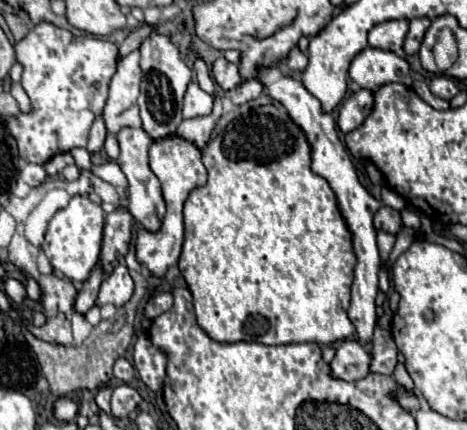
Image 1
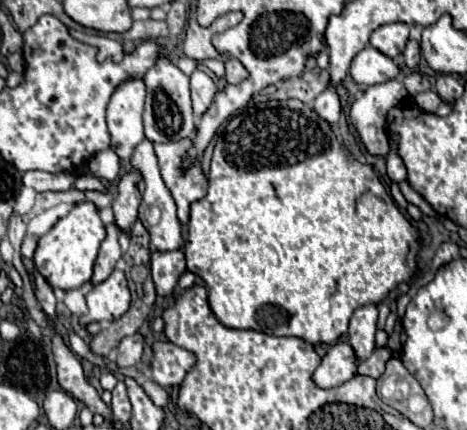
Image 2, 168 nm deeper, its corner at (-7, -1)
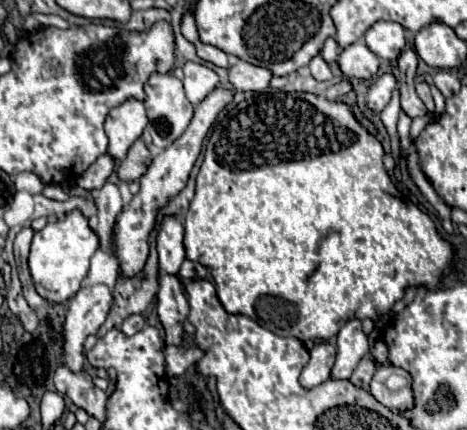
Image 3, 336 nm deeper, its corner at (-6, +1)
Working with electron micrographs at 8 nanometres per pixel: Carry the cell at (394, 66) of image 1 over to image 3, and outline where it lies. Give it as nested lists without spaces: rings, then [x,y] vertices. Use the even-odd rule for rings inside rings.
[[[358,39],[340,51],[338,65],[348,79],[372,79],[378,71],[378,57],[366,47],[364,39]]]

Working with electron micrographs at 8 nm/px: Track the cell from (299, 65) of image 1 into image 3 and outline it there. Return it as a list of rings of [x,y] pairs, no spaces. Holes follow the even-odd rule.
[[[330,37],[326,43],[324,43],[323,49],[322,49],[322,54],[323,54],[323,59],[327,63],[331,63],[337,60],[338,55],[339,55],[340,49],[338,46],[338,43]]]

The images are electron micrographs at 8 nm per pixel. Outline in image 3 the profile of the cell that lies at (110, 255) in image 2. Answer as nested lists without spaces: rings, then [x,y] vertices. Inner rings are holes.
[[[106,181],[102,189],[94,189],[92,191],[94,203],[98,207],[98,237],[100,237],[100,247],[104,251],[110,251],[112,245],[112,229],[116,223],[116,217],[122,211],[122,197],[120,191],[114,183]]]

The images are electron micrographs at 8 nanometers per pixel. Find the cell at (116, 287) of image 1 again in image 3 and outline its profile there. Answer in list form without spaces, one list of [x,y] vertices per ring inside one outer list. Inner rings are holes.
[[[106,285],[82,287],[72,299],[62,327],[62,363],[78,373],[84,367],[84,341],[104,323],[112,303]]]

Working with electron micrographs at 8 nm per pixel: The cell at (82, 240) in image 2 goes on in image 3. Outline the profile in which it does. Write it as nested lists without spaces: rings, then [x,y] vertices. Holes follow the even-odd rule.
[[[72,211],[64,219],[48,223],[42,231],[36,231],[32,239],[28,267],[38,295],[50,303],[64,303],[72,295],[76,295],[82,279],[88,273],[90,259],[96,249],[98,235],[90,229],[88,219],[80,211]]]

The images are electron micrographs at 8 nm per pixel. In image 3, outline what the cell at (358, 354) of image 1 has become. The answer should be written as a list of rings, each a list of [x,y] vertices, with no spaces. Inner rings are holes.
[[[316,343],[310,349],[310,361],[300,373],[300,385],[304,389],[312,389],[330,379],[330,371],[334,365],[336,349],[330,343]]]

